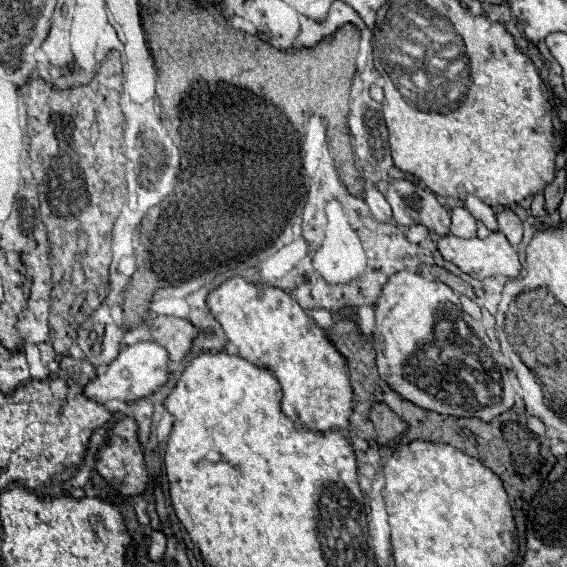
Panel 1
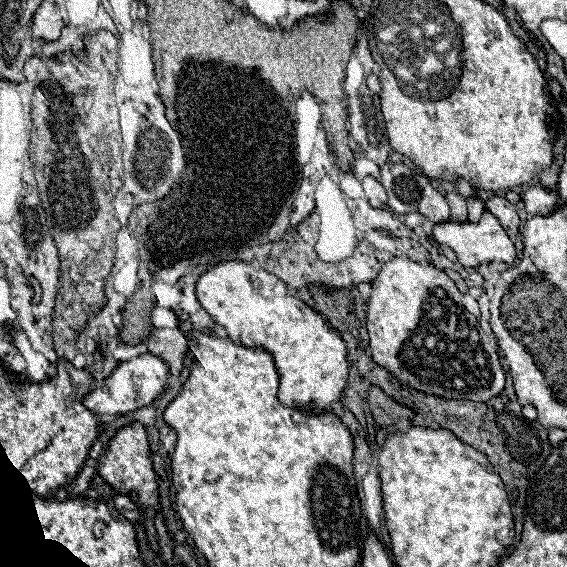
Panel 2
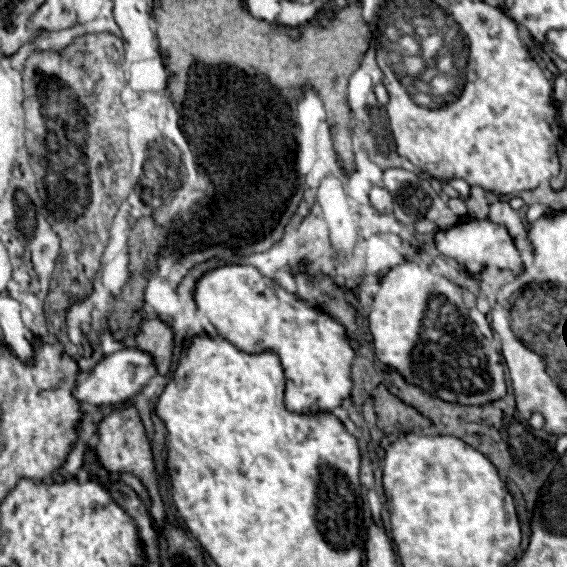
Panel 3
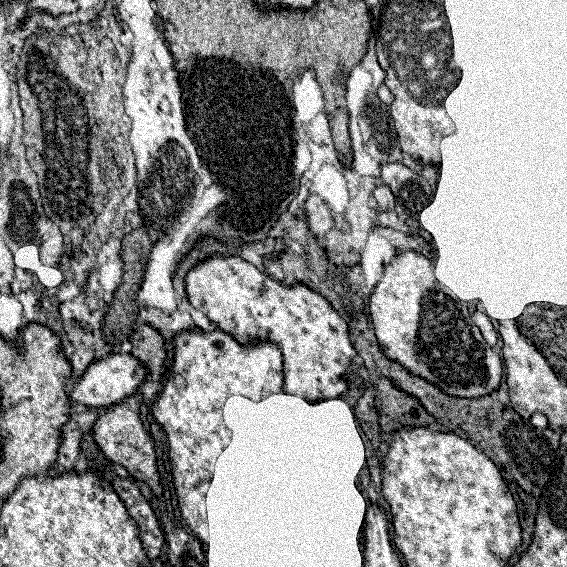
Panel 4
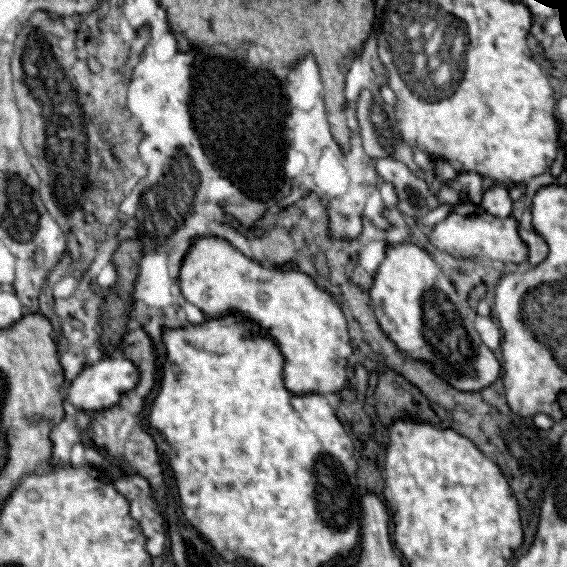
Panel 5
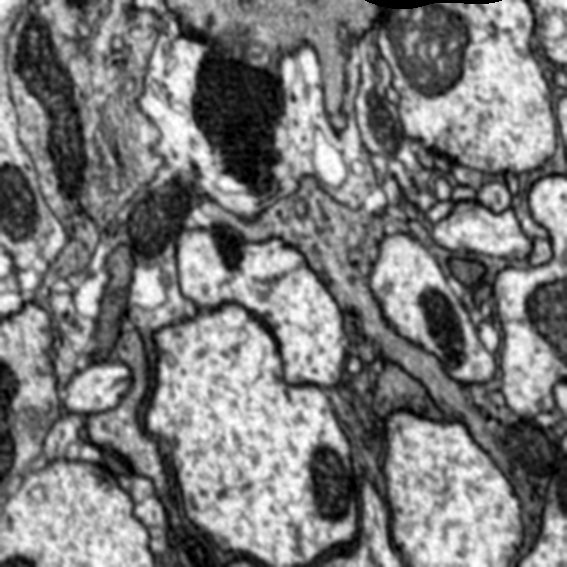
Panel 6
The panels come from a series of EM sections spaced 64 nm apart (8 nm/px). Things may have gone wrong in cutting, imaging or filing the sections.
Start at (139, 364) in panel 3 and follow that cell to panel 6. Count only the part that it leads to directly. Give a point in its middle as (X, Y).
(99, 389)

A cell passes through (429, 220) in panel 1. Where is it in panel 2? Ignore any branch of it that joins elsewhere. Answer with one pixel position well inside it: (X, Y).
(409, 190)

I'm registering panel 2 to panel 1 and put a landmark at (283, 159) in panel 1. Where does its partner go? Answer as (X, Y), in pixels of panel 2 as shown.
(278, 148)

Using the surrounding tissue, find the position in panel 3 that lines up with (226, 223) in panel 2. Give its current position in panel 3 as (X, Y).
(231, 234)

